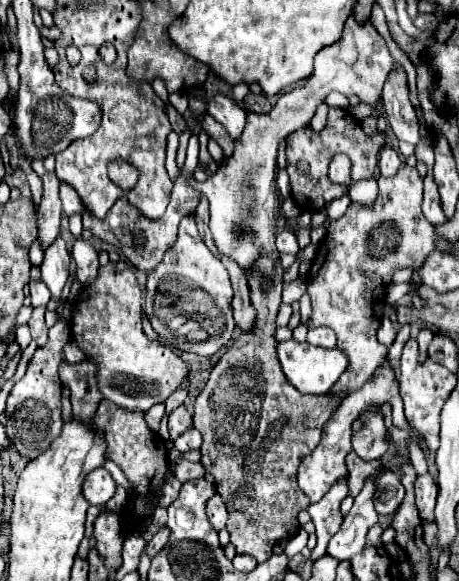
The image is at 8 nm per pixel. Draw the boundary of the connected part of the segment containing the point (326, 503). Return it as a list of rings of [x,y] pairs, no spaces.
[[[340,478],[340,482],[336,482],[320,502],[308,506],[312,522],[316,524],[316,536],[318,536],[318,544],[310,554],[312,560],[318,560],[326,554],[326,546],[328,546],[330,538],[340,530],[340,526],[344,522],[344,518],[340,514],[340,502],[344,500],[346,488],[348,488],[346,478]]]

